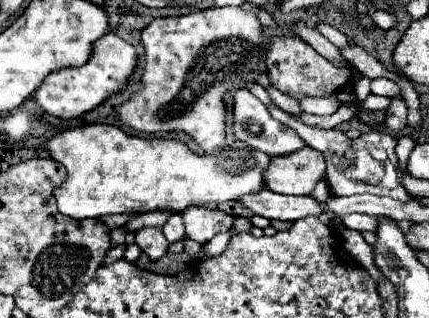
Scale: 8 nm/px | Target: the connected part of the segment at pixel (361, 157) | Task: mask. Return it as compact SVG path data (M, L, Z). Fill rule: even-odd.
M267 106L267 110L271 112L271 116L283 124L287 124L289 128L293 128L307 146L311 146L317 152L323 152L325 160L327 160L327 182L331 186L331 192L335 196L351 196L351 194L377 194L377 196L391 196L397 200L407 200L411 198L407 194L407 190L401 186L401 180L397 178L397 154L395 154L395 146L397 146L397 136L395 134L387 134L387 132L365 132L359 138L351 140L347 138L341 130L323 130L323 128L315 128L315 126L307 126L301 120L293 118L291 114L279 110L277 106ZM383 168L383 178L365 178L369 174L377 174Z

